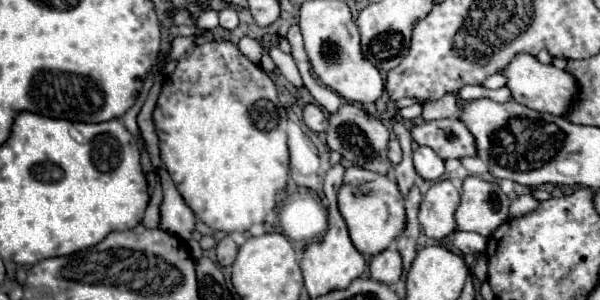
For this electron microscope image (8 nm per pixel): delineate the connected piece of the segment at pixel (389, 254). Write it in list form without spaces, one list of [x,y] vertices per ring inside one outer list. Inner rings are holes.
[[[388,248],[376,254],[370,262],[370,276],[374,280],[386,282],[386,284],[396,284],[402,276],[402,256],[398,250]]]

